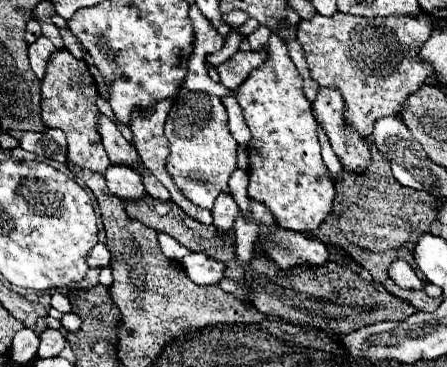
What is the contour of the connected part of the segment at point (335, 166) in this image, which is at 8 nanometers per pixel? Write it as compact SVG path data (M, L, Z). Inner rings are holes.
M319 123L317 125L317 134L321 146L321 155L323 161L330 171L331 175L334 175L336 179L339 179L343 169L342 164L340 163L336 154L333 152L327 135Z

